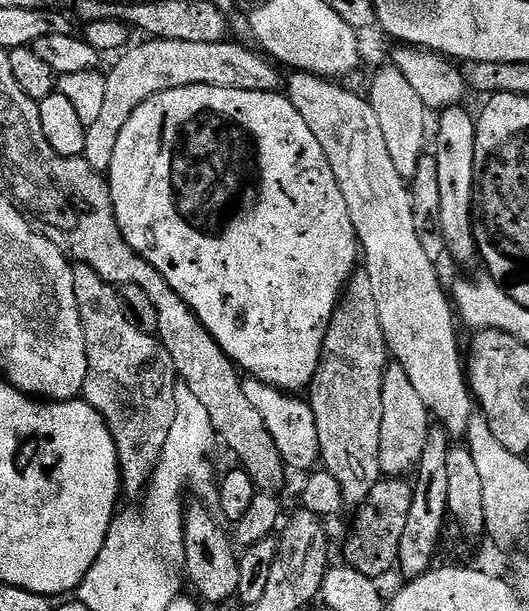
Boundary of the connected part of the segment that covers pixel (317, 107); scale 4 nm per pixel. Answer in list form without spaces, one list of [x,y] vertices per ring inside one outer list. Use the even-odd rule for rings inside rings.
[[[294,72],[291,76],[290,80],[286,80],[285,94],[315,139],[319,139],[319,147],[323,147],[323,155],[327,155],[331,171],[335,171],[339,191],[343,191],[347,215],[351,215],[357,243],[363,254],[363,271],[371,279],[371,292],[375,295],[375,307],[379,311],[379,327],[383,327],[385,346],[389,348],[392,360],[401,365],[403,371],[407,371],[407,379],[411,379],[419,399],[423,399],[430,418],[450,438],[464,438],[475,409],[475,398],[469,388],[462,350],[460,353],[457,347],[459,327],[455,322],[451,297],[446,286],[444,289],[437,278],[438,266],[427,259],[427,251],[423,251],[419,235],[415,235],[413,195],[406,178],[395,171],[395,163],[387,152],[387,142],[383,140],[383,130],[375,109],[362,94],[359,96],[328,78],[305,72]]]

